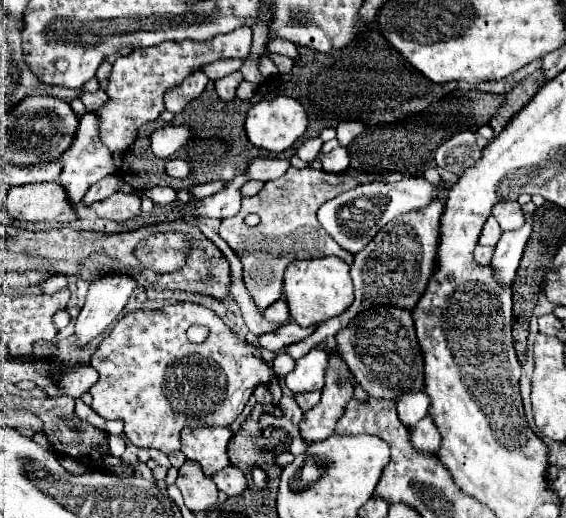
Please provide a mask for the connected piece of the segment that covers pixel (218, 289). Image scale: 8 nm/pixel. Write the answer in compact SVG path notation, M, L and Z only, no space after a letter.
M197 233L191 239L191 251L189 251L189 263L185 263L181 269L157 275L153 273L153 287L155 289L171 289L171 291L189 291L189 293L201 293L209 295L213 299L225 301L229 297L229 287L231 287L231 267L225 255L217 249L213 241L209 241L203 233Z

